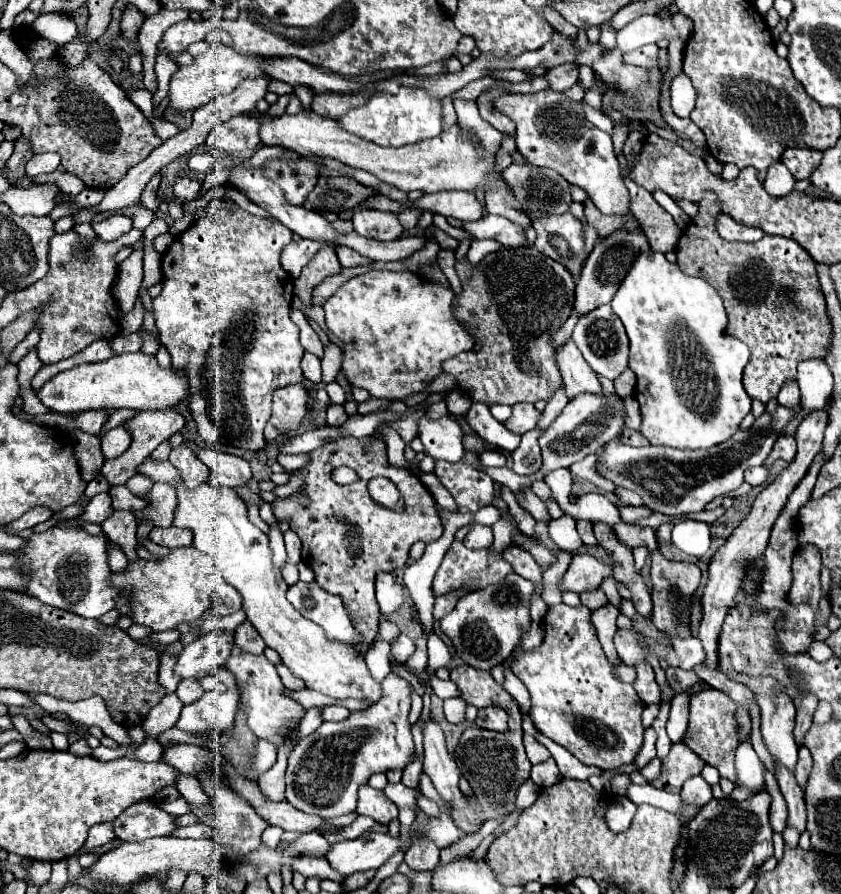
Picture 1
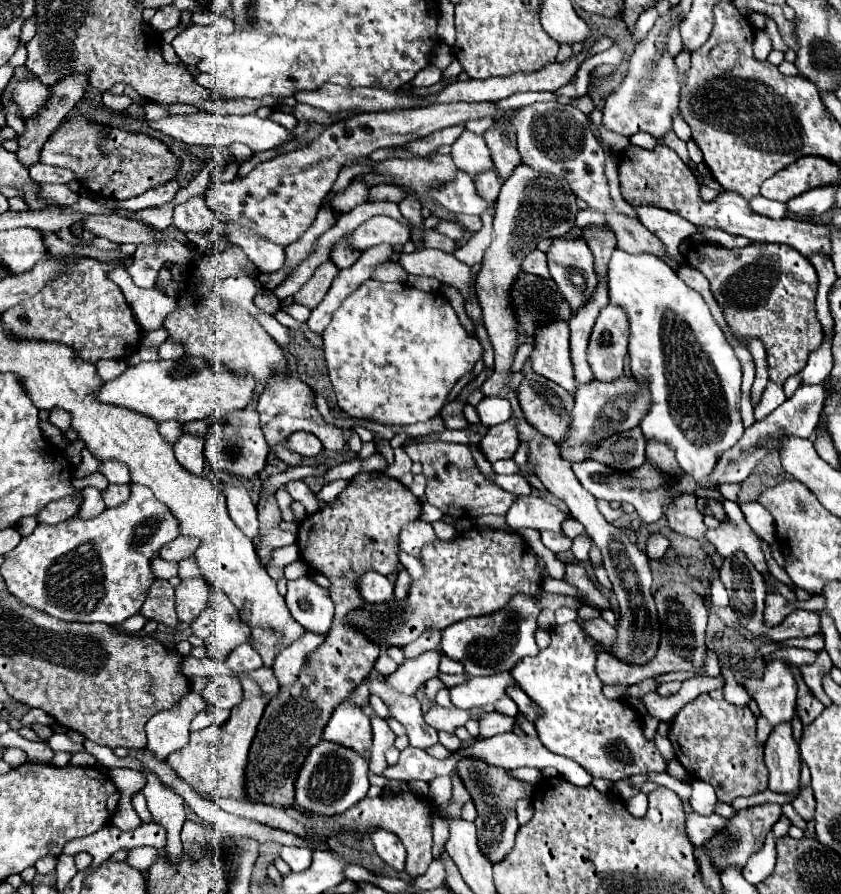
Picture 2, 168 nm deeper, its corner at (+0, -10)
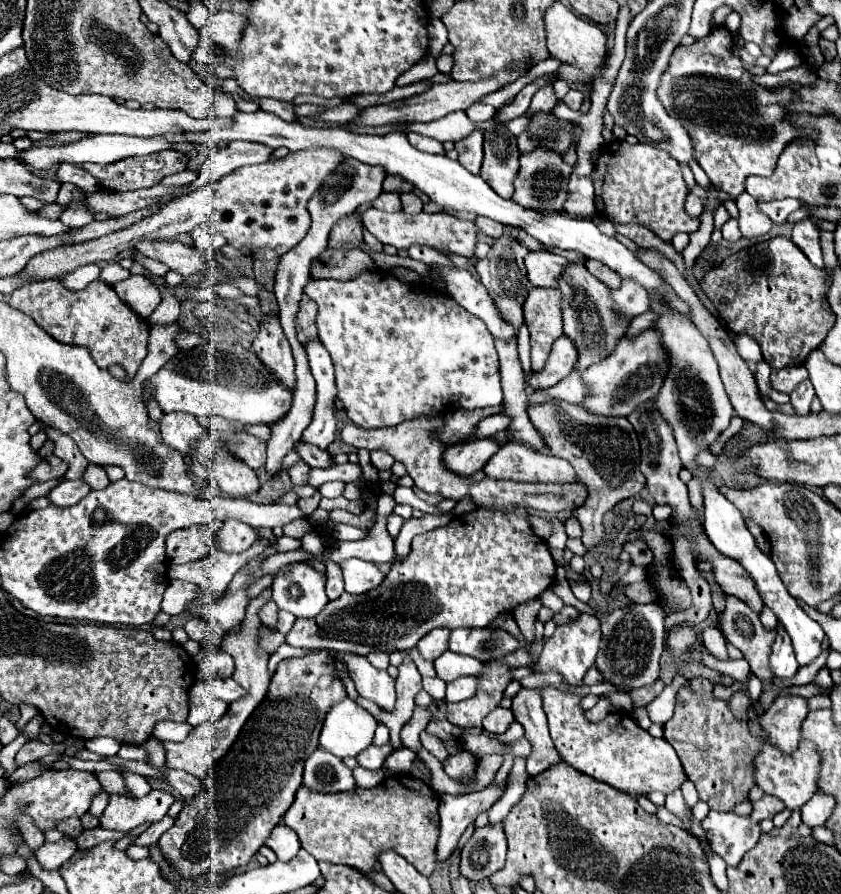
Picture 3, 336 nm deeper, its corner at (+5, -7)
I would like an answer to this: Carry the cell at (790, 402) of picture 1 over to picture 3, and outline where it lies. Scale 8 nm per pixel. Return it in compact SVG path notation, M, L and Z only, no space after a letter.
M803 365L781 369L781 371L771 371L771 383L781 393L791 393L807 377L809 377L809 373L807 373L807 369Z

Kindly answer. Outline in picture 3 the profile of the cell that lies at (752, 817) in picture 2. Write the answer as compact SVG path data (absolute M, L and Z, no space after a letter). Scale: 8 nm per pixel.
M765 795L763 799L759 799L759 801L753 803L753 811L751 811L749 819L751 819L753 823L759 823L759 821L763 821L763 819L773 819L773 815L779 813L779 811L783 811L783 809L785 809L785 805L783 805L777 797Z

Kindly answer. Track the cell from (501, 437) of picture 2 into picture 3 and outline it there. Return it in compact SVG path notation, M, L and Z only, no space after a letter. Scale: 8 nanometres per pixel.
M493 437L473 439L473 441L449 445L445 449L443 459L445 459L447 467L453 469L453 473L471 477L473 473L477 473L479 469L485 467L489 457L493 453L497 453L497 449L501 449L501 443L497 439L493 439Z

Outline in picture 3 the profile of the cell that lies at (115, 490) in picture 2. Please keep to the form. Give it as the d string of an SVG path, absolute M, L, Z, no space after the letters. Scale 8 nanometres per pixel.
M89 463L83 479L89 483L91 491L99 491L99 489L105 489L109 485L109 479L107 479L105 471L99 465L95 465L95 463Z

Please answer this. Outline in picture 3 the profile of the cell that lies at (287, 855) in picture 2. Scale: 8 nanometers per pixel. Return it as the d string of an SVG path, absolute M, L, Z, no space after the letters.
M283 823L277 825L271 831L265 845L271 847L275 851L275 855L277 855L277 859L281 859L281 861L291 861L297 855L297 851L301 849L297 833L293 829L289 829L287 825L283 825Z

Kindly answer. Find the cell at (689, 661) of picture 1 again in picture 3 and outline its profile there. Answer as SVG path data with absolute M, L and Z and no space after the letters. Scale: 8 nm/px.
M781 623L777 625L777 639L775 639L773 649L771 649L769 669L773 671L775 679L781 679L781 681L793 677L797 673L797 669L799 669L795 653L793 653L793 647L791 647L791 639L785 633Z

